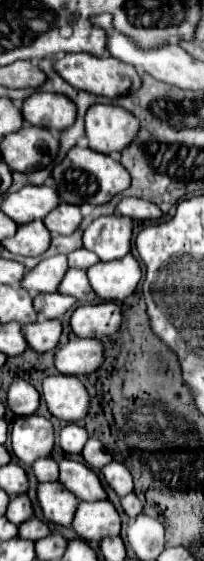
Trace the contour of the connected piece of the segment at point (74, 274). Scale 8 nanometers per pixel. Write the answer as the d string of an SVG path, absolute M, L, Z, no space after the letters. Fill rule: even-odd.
M68 268L66 276L62 278L62 282L60 282L60 286L58 286L58 292L60 292L60 294L74 296L80 304L92 302L92 300L96 298L96 294L92 292L92 288L90 288L90 284L88 284L86 272L84 272L84 270L78 270L78 268Z

